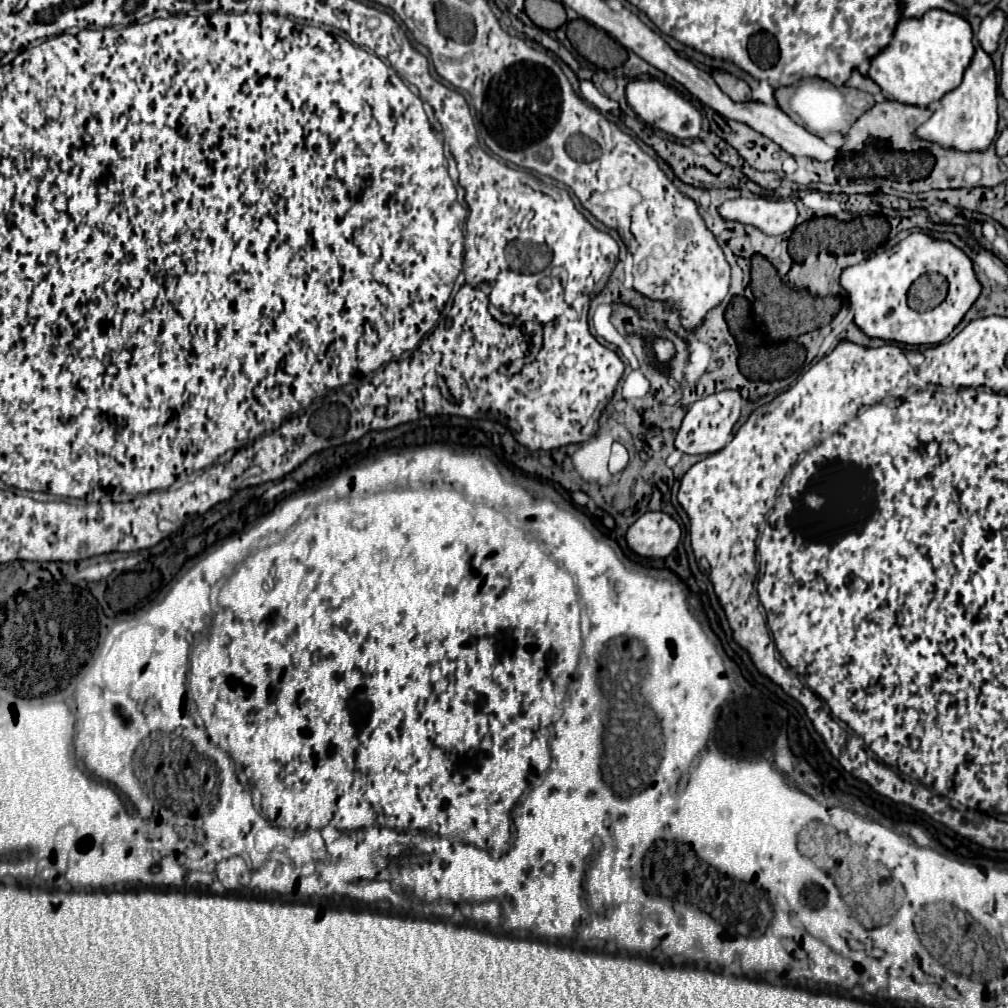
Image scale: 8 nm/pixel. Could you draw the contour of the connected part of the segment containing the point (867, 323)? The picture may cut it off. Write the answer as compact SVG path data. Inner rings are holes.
M913 232L891 250L845 268L839 276L839 284L847 292L847 304L853 312L853 322L861 332L865 332L869 338L915 346L943 342L981 292L981 284L975 278L971 260L953 244L937 242L923 232ZM927 272L939 272L945 276L949 282L949 292L943 304L937 308L929 312L915 312L907 306L907 290L921 274Z

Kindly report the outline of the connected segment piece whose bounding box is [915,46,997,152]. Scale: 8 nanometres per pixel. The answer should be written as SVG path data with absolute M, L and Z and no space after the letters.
M979 46L963 74L963 82L941 98L941 106L915 132L917 138L959 152L985 152L997 136L997 76L991 56Z

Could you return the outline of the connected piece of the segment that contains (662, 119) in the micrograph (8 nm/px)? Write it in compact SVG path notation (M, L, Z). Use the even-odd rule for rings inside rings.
M631 80L627 84L627 102L643 118L645 124L679 140L697 138L701 132L701 112L695 106L691 106L685 98L681 98L675 90L667 88L657 80Z

